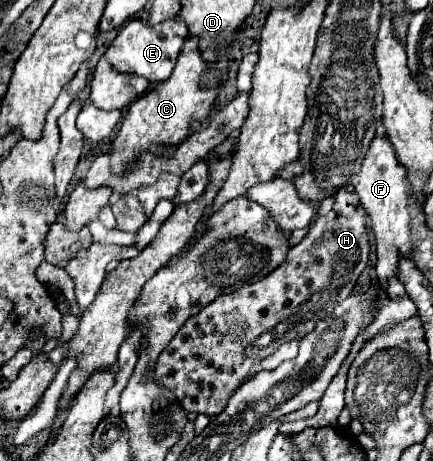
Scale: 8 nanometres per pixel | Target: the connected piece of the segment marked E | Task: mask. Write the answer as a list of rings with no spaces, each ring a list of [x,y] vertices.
[[[178,16],[170,18],[166,22],[160,22],[156,26],[150,26],[142,20],[132,20],[114,38],[114,42],[106,50],[104,58],[108,60],[108,64],[112,64],[112,68],[116,68],[122,74],[138,74],[138,76],[146,78],[148,82],[164,82],[170,78],[170,74],[174,70],[178,52],[186,38],[186,30],[188,30],[186,24]]]

